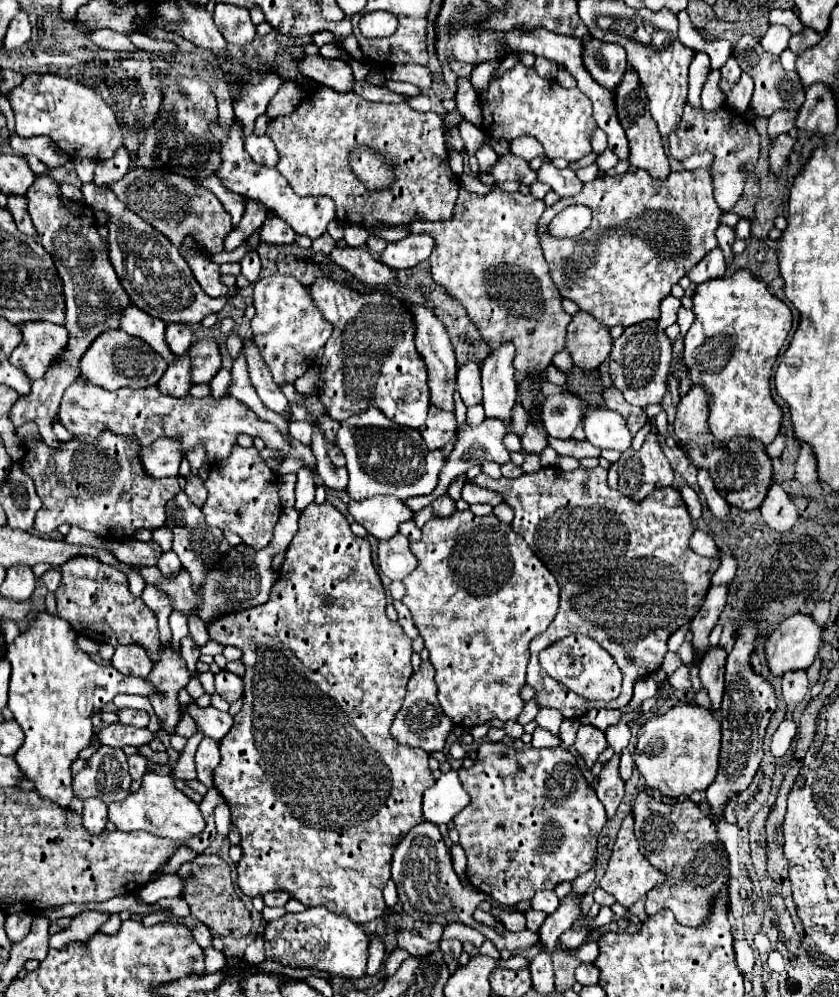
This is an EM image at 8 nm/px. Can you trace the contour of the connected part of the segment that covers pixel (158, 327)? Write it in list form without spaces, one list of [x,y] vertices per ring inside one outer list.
[[[128,305],[126,309],[120,311],[120,329],[126,331],[128,335],[144,339],[168,363],[172,363],[176,359],[176,355],[172,355],[170,349],[166,347],[166,339],[164,339],[166,323],[164,321],[152,319],[148,313],[136,309],[134,305]]]

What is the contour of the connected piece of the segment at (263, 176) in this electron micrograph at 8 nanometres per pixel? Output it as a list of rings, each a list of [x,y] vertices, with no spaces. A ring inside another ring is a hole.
[[[234,121],[230,125],[228,133],[218,123],[210,123],[210,129],[212,129],[212,135],[216,135],[216,139],[220,143],[220,167],[216,169],[216,175],[228,191],[242,195],[244,199],[252,199],[252,201],[262,203],[270,213],[284,219],[298,235],[318,239],[326,233],[326,225],[336,219],[332,199],[328,199],[328,197],[298,197],[292,191],[292,187],[284,185],[284,177],[280,175],[278,169],[260,167],[260,165],[252,163],[252,157],[244,149],[244,137],[242,137],[242,129],[240,129],[238,121]]]

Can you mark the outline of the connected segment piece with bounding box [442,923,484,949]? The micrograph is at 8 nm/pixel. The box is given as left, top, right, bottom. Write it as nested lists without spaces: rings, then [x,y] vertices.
[[[448,923],[442,931],[442,939],[458,939],[462,943],[470,941],[470,943],[474,943],[476,949],[480,949],[480,945],[484,943],[484,937],[476,929],[468,927],[464,923]]]

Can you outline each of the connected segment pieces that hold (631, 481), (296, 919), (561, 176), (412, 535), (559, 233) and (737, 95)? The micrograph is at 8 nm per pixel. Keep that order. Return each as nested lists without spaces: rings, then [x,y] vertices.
[[[648,433],[642,449],[628,449],[618,461],[618,489],[632,501],[642,501],[660,487],[672,487],[674,471],[662,453],[656,433]]]
[[[312,907],[302,913],[286,913],[284,917],[266,925],[264,939],[266,939],[266,957],[272,957],[282,965],[288,965],[294,969],[316,969],[316,971],[324,971],[346,979],[358,979],[366,975],[366,961],[368,961],[366,933],[362,931],[360,925],[352,923],[346,915],[336,915],[326,907]]]
[[[544,161],[536,173],[538,173],[540,182],[549,185],[560,198],[567,198],[582,191],[582,181],[569,167],[558,169],[550,161]]]
[[[406,521],[406,523],[402,523],[402,525],[400,525],[400,533],[402,533],[408,541],[418,541],[418,539],[422,537],[422,533],[420,533],[420,529],[416,527],[414,521]]]
[[[570,205],[560,213],[560,219],[548,226],[548,232],[555,237],[576,237],[590,227],[592,213],[584,205]]]
[[[742,73],[740,81],[736,83],[736,87],[726,95],[726,105],[730,105],[734,111],[738,113],[744,113],[748,109],[748,103],[750,103],[750,97],[752,97],[752,91],[754,91],[754,81],[748,73]]]

